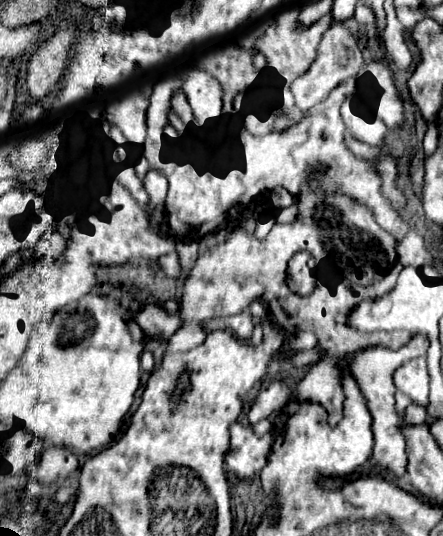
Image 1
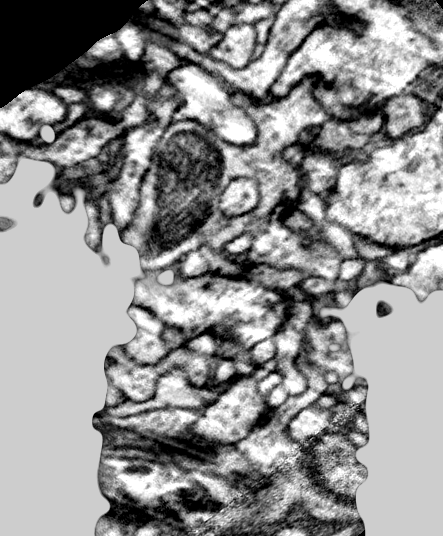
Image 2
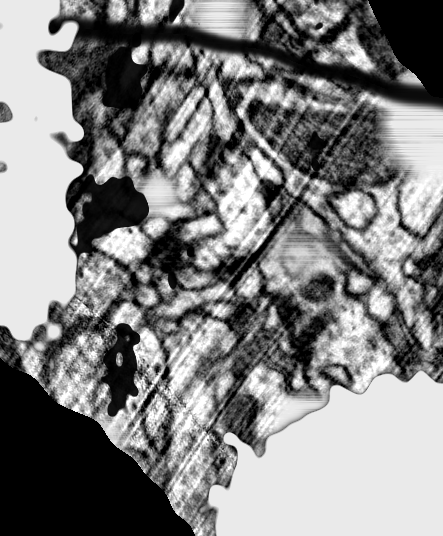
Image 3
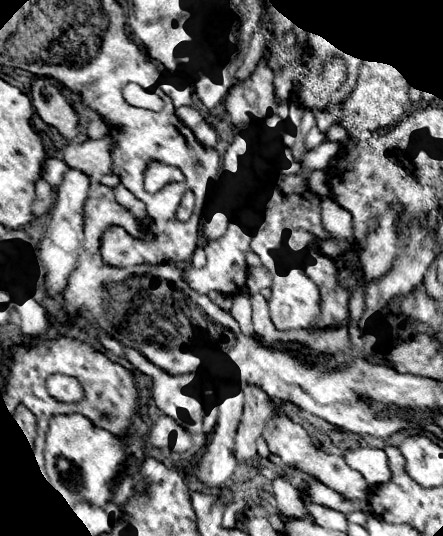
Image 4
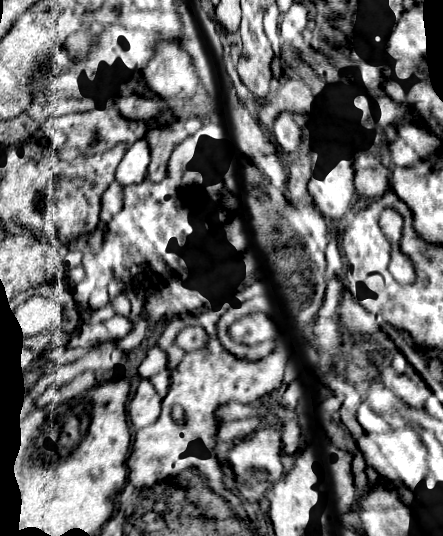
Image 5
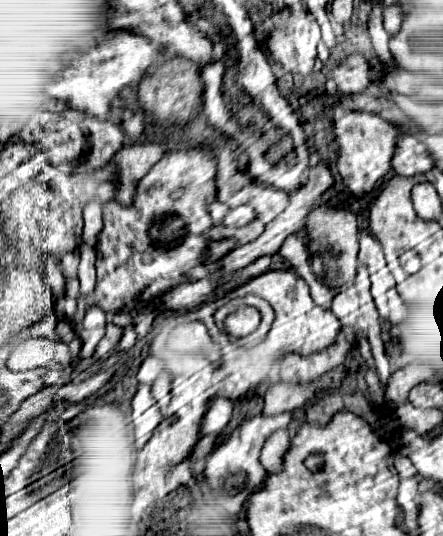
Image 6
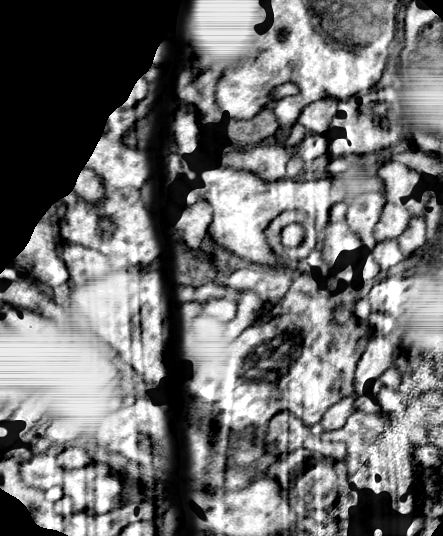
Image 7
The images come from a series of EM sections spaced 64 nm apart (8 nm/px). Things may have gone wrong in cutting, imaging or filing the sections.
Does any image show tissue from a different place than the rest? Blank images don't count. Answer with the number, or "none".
none

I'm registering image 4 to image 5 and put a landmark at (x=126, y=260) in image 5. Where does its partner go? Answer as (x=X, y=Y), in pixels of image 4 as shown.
(x=286, y=185)

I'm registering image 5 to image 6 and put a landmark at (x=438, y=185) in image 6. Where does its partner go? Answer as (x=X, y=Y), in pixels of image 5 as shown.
(x=407, y=211)

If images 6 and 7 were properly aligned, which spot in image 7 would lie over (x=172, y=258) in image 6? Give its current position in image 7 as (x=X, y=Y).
(x=285, y=336)

